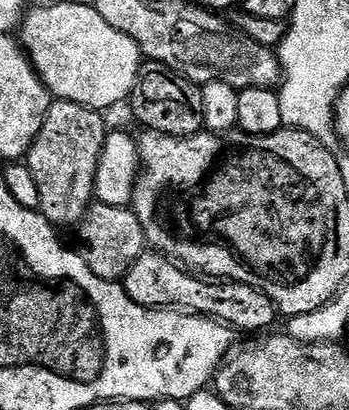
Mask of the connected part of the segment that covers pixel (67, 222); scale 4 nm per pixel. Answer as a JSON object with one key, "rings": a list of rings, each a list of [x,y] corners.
{"rings":[[[65,99],[53,102],[34,145],[28,150],[26,166],[34,173],[38,185],[38,210],[57,229],[75,228],[94,202],[98,161],[110,130],[104,118],[101,112],[86,105]]]}

